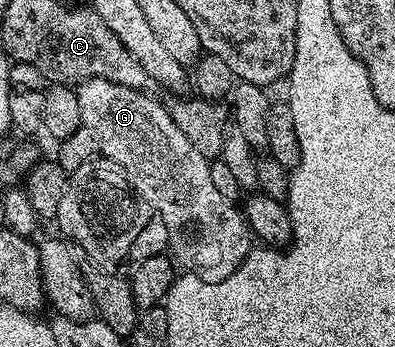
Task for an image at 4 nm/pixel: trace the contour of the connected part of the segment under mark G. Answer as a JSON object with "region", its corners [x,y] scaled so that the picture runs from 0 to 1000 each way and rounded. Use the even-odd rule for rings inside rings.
{"region":[[[251,219],[205,233],[192,254],[203,282],[203,329],[208,354],[248,401],[248,435],[266,458],[294,467],[319,499],[342,565],[375,594],[385,594],[415,628],[420,689],[438,746],[463,761],[468,781],[484,795],[504,795],[509,807],[565,807],[577,801],[613,764],[618,744],[638,723],[638,671],[605,591],[572,576],[544,545],[529,501],[534,464],[514,450],[456,375],[430,337],[423,303],[397,300],[367,262],[304,248],[281,231]]]}

